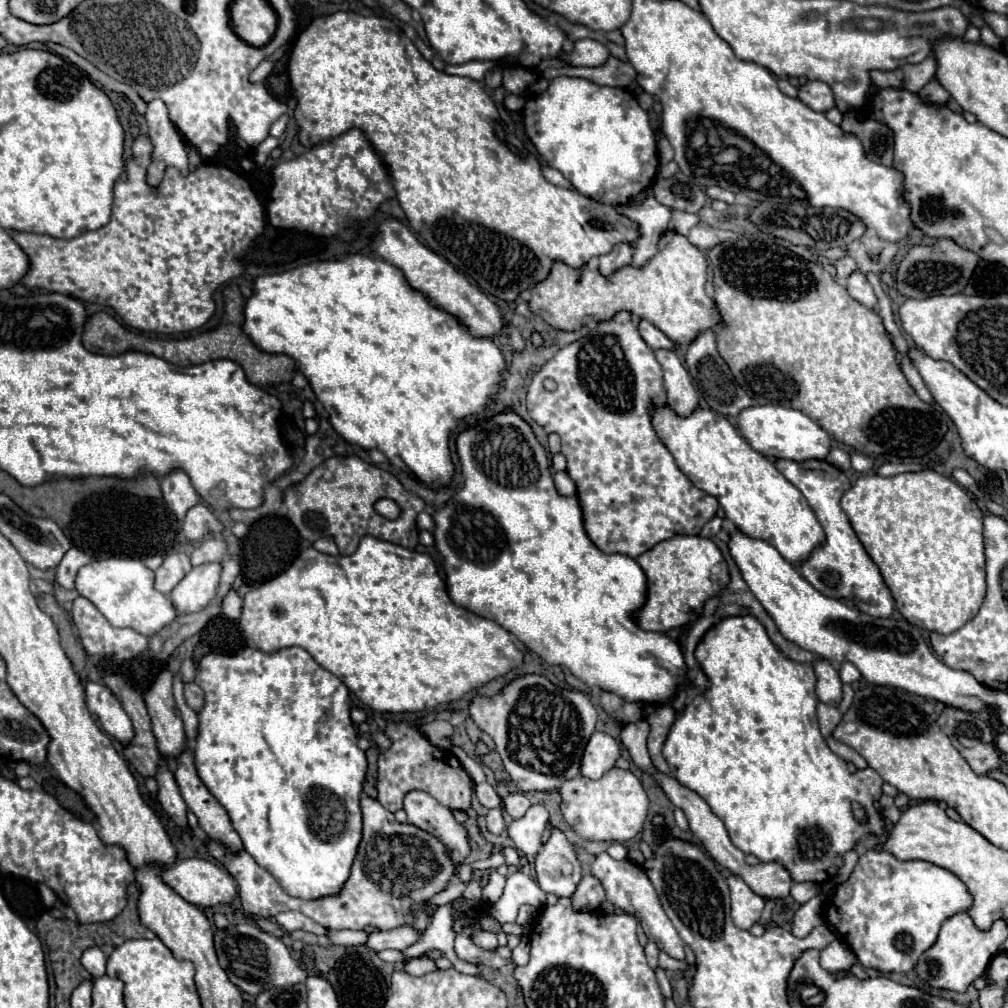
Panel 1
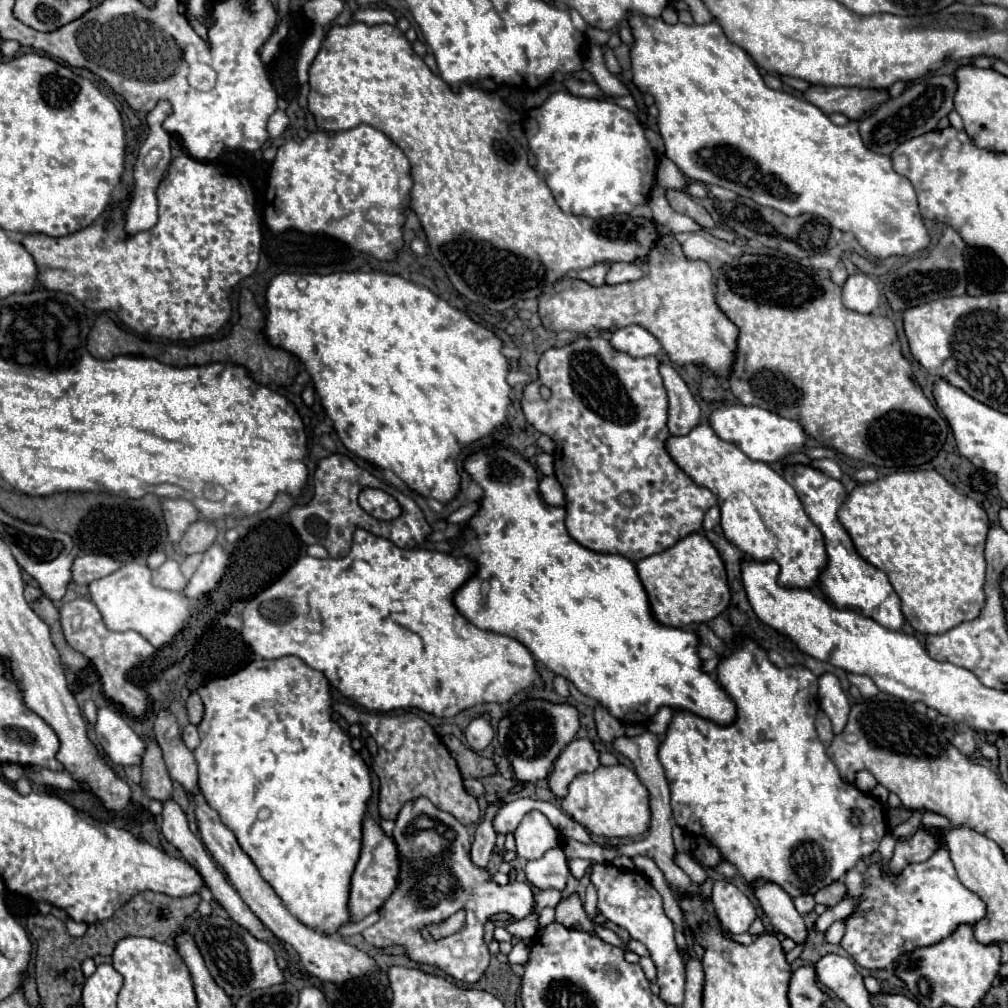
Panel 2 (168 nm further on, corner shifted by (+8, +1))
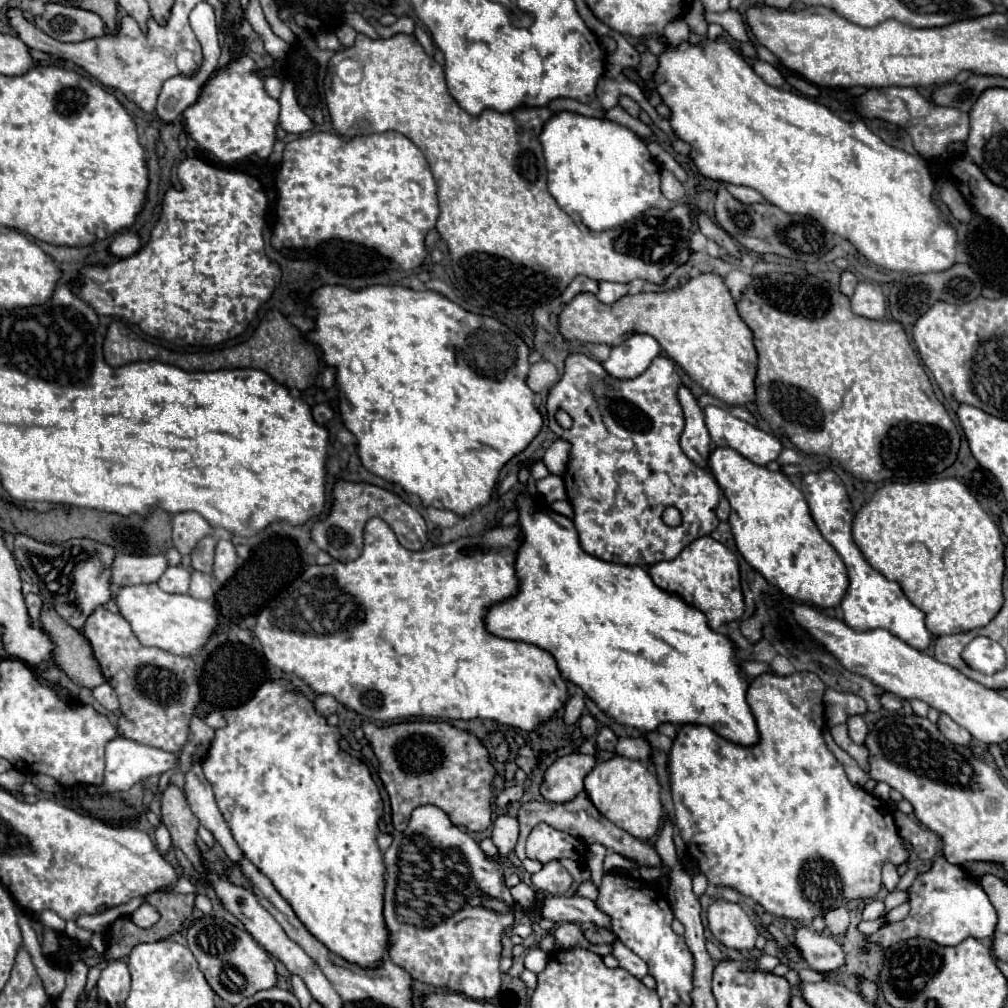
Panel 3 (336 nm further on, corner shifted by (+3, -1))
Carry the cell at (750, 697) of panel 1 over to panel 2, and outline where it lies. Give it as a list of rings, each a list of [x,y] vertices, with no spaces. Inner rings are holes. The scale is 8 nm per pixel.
[[[742,637],[738,643],[740,647],[730,655],[724,655],[716,667],[720,687],[736,705],[736,719],[730,725],[718,725],[680,709],[674,713],[658,749],[658,759],[672,791],[674,819],[690,835],[712,839],[722,853],[722,859],[736,865],[746,881],[774,881],[790,897],[804,893],[814,895],[828,883],[838,881],[856,865],[858,859],[872,855],[878,849],[878,843],[886,833],[884,809],[874,801],[874,797],[864,795],[850,783],[842,781],[836,765],[826,755],[826,747],[814,729],[814,717],[818,711],[818,677],[802,665],[778,669],[768,659],[766,649],[748,637]],[[852,807],[864,811],[858,827],[850,823]]]

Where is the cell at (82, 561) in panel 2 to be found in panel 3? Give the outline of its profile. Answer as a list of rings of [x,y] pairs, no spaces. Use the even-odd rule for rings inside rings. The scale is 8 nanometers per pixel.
[[[117,555],[113,563],[113,587],[157,583],[165,569],[165,555]]]

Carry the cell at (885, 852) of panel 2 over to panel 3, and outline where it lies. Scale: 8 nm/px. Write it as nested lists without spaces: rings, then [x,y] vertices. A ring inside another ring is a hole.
[[[885,863],[885,867],[883,867],[883,885],[885,885],[885,889],[887,889],[889,893],[893,893],[895,887],[897,887],[897,883],[899,883],[897,869],[895,869],[891,863]]]

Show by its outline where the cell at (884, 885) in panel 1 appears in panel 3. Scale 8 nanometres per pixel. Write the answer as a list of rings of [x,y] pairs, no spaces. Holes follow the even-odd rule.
[[[945,857],[933,861],[931,871],[919,875],[911,885],[911,911],[901,923],[887,923],[869,939],[881,943],[885,949],[897,941],[911,937],[925,937],[939,945],[959,945],[963,939],[973,937],[977,941],[991,939],[997,927],[997,913],[991,905],[981,883],[973,877],[965,877],[959,865],[949,865]]]

